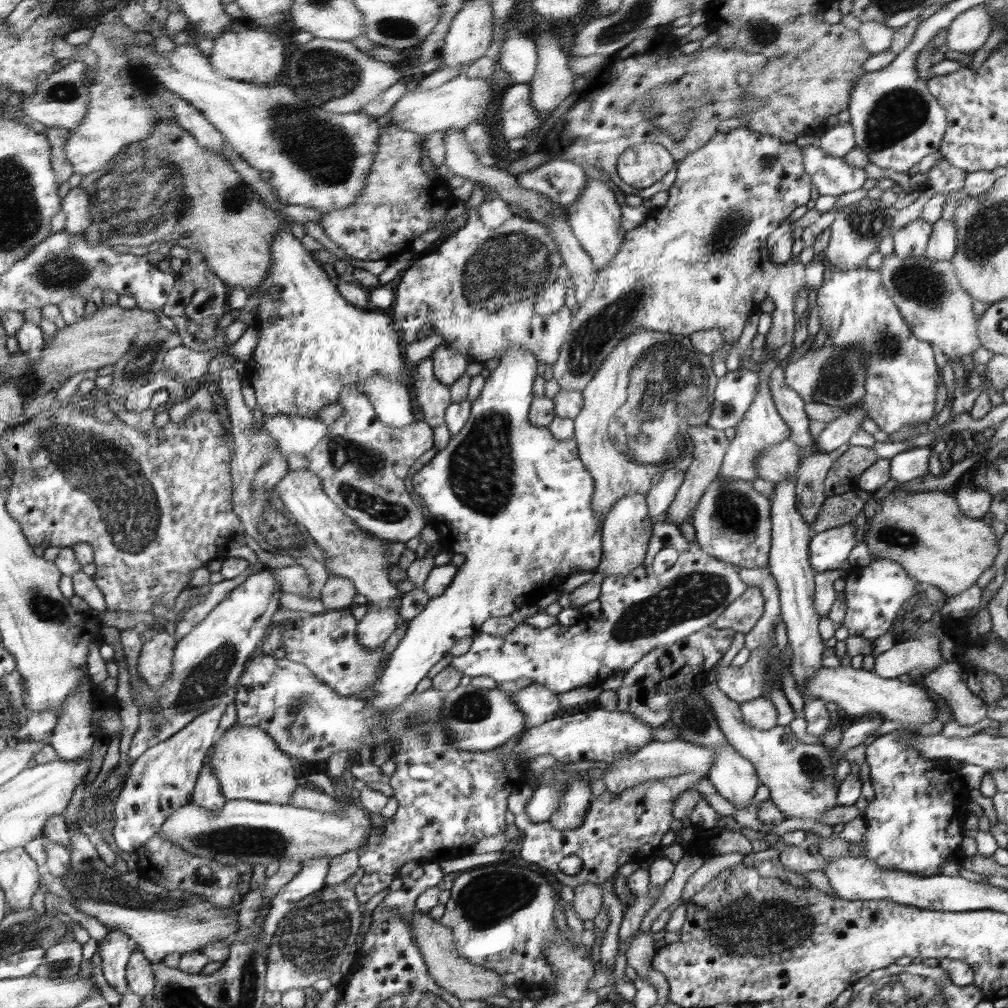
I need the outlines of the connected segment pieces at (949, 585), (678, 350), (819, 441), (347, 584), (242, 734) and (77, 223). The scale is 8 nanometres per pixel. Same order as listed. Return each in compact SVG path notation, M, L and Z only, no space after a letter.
M898 486L879 502L880 510L868 521L864 521L867 523L868 529L862 530L866 531L866 544L868 544L868 551L873 560L882 557L885 560L899 562L916 583L932 584L950 597L972 587L980 575L994 564L999 546L993 528L982 518L980 520L968 518L960 510L954 492L906 492L906 490L899 490Z
M639 328L612 349L591 382L581 390L583 408L573 419L574 434L579 456L594 479L592 510L602 522L616 502L632 493L647 495L656 473L675 467L676 461L682 459L678 453L684 452L686 444L691 444L688 426L707 424L719 379L711 362L710 355L694 349L690 336Z
M859 406L854 412L842 414L833 422L826 425L822 433L815 440L818 448L824 453L830 453L842 444L850 440L852 433L860 428L862 419L867 417L867 413Z
M330 574L324 586L320 590L320 600L322 600L326 610L344 610L354 604L354 596L357 592L354 583L349 578Z
M235 723L218 735L209 758L209 766L214 766L227 801L250 800L288 806L291 796L298 791L293 759L284 754L283 749L276 745L274 738L268 736L263 728Z
M81 185L68 191L63 198L63 211L66 214L66 232L71 234L85 234L93 224L90 216L92 197Z

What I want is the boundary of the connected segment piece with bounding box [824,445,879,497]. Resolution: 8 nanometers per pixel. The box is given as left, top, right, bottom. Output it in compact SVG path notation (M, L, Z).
M850 445L848 450L832 463L824 479L824 494L831 497L858 488L860 475L878 459L873 448Z

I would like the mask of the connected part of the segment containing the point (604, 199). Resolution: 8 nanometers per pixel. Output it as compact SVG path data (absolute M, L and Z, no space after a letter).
M588 177L580 197L567 208L567 222L582 248L592 257L596 273L616 258L627 234L624 232L622 211L614 191L602 180L591 177Z

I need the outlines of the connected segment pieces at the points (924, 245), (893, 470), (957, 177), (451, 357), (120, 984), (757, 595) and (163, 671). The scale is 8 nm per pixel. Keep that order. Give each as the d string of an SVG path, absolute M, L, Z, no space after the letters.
M919 218L896 230L893 236L893 253L900 258L922 257L927 254L934 225Z
M914 447L896 454L890 459L890 476L902 484L928 472L932 447Z
M941 155L934 166L926 173L928 181L921 192L932 191L931 196L944 194L946 197L959 191L962 192L966 173L965 170L952 166Z
M445 346L437 347L430 357L435 367L435 375L441 383L447 386L454 384L460 376L466 373L466 366L470 362L469 358Z
M106 927L108 934L104 940L98 944L102 959L103 974L110 986L118 992L124 994L128 990L126 981L126 966L132 954L134 943L126 932L112 930Z
M751 586L740 598L732 602L727 610L715 620L716 628L730 628L744 635L750 632L758 619L764 616L764 598L758 588Z
M154 630L154 635L143 641L138 656L137 671L152 687L170 681L172 659L177 641L167 631Z

